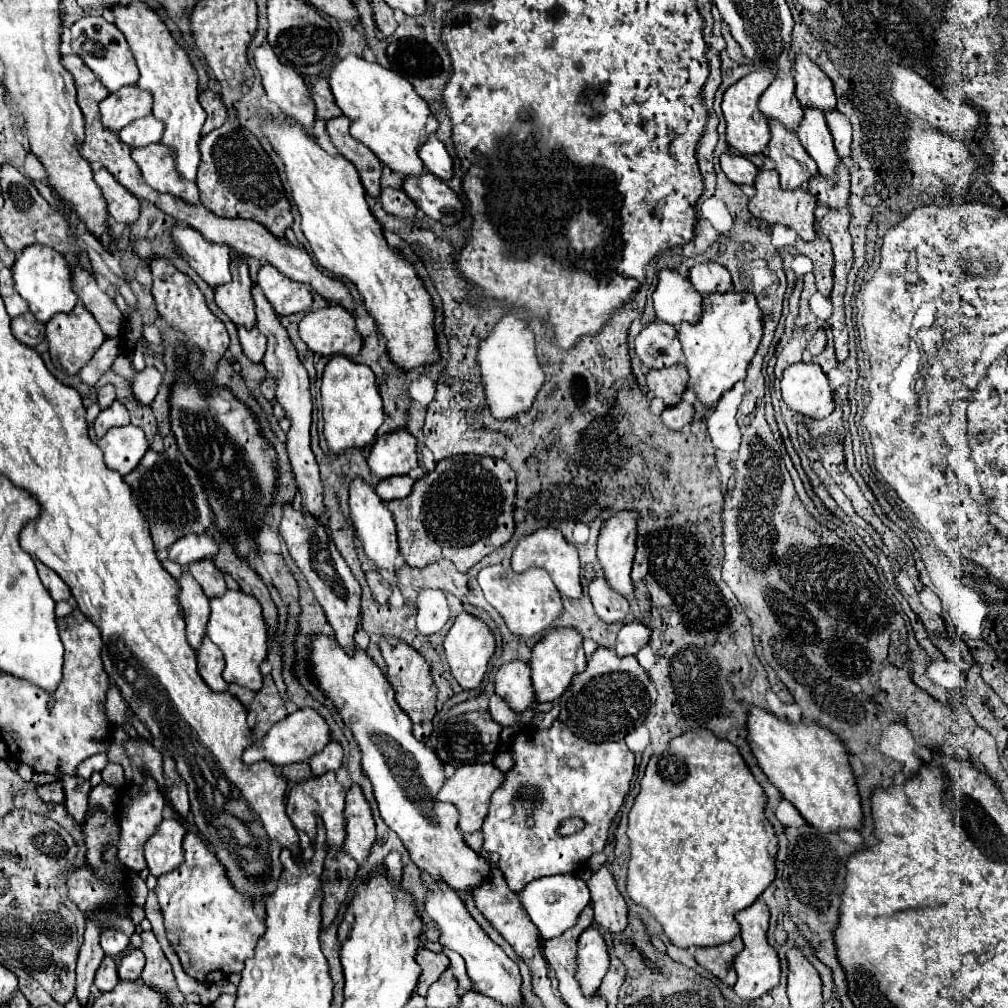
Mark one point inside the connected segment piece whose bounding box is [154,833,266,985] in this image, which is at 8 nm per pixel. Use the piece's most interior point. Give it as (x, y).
(212, 927)

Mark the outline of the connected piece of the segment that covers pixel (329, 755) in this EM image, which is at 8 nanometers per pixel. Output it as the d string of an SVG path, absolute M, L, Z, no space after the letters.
M330 741L320 753L310 757L310 769L314 775L324 775L324 771L336 771L342 765L342 747L336 741Z

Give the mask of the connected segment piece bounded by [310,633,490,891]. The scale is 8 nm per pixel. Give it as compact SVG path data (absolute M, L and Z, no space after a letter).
M322 633L312 639L310 659L312 659L314 681L318 683L322 693L334 703L336 711L340 713L346 727L350 727L362 751L362 771L372 783L372 791L374 791L382 819L402 839L404 847L408 849L418 869L426 871L432 879L440 879L448 883L452 889L470 891L476 885L480 885L484 877L488 877L490 873L490 863L482 855L474 853L468 845L464 845L462 833L458 831L458 823L456 823L456 809L450 803L436 801L436 791L444 783L444 767L436 757L436 753L426 749L426 745L412 735L412 723L408 715L404 715L404 711L396 707L394 691L388 679L378 669L378 665L368 657L366 651L354 649L354 653L348 655L342 647L336 645L334 639Z

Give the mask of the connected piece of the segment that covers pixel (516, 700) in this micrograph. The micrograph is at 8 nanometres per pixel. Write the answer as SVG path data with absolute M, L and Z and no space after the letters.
M522 661L504 663L496 673L496 695L500 695L510 709L522 713L532 705L532 685L530 667Z

